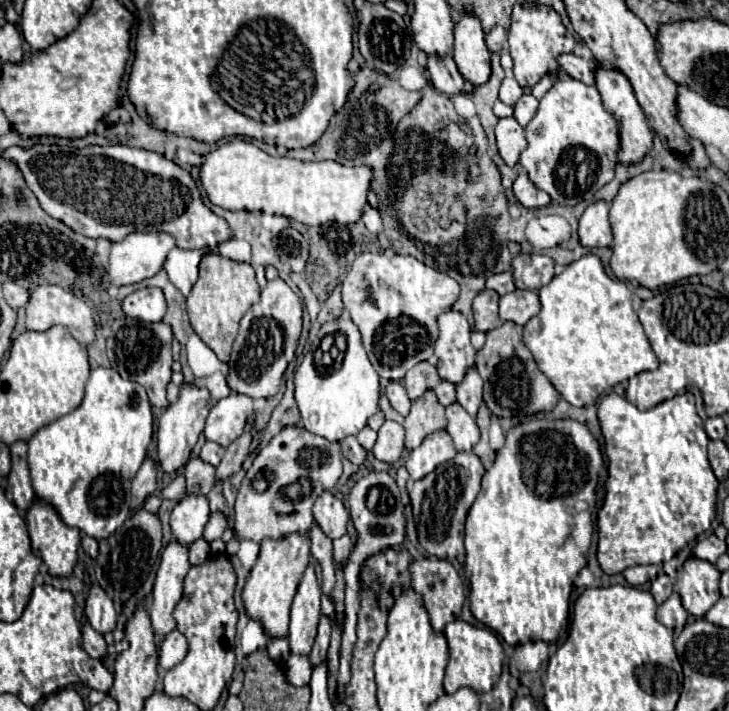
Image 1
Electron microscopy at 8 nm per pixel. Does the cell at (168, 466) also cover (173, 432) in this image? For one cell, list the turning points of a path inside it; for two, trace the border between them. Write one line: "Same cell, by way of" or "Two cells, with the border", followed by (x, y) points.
Same cell, by way of (179, 447)

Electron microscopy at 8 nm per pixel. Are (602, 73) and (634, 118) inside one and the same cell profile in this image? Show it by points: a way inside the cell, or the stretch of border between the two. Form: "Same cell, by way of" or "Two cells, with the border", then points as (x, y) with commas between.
Same cell, by way of (615, 93), (632, 106)

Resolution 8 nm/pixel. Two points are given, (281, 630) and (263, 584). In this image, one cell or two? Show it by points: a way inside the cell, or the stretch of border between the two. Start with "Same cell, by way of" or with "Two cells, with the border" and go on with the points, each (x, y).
Same cell, by way of (281, 622)

